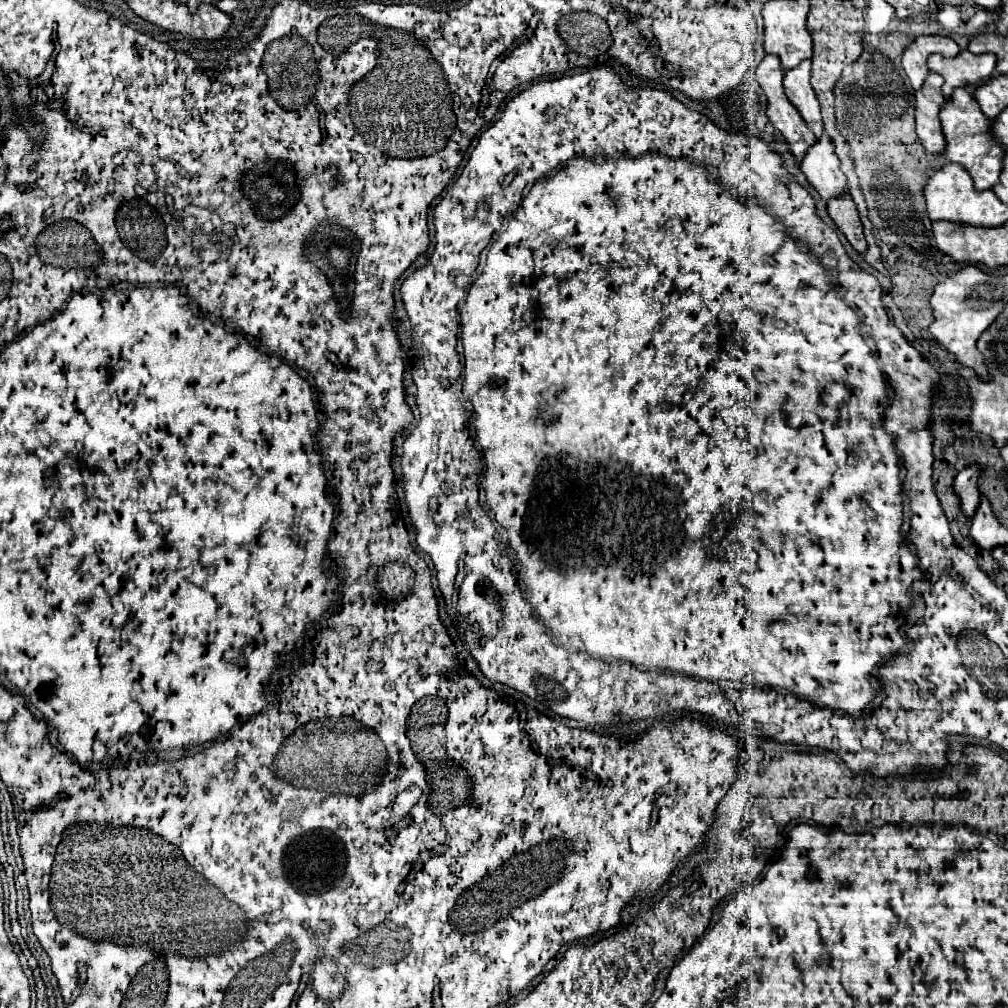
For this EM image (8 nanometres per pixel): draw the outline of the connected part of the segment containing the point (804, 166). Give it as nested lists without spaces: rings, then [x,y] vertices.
[[[823,134],[815,142],[815,146],[811,146],[811,152],[805,154],[801,162],[801,170],[809,180],[809,184],[819,192],[819,196],[825,202],[829,198],[847,194],[847,178],[839,168],[839,158],[827,134]]]

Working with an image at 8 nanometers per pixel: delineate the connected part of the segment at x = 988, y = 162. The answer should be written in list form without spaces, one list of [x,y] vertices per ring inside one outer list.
[[[957,88],[953,92],[951,100],[947,100],[941,106],[939,120],[941,120],[943,136],[945,136],[945,142],[947,142],[941,156],[947,162],[961,164],[969,172],[975,188],[989,190],[999,180],[1003,148],[999,148],[999,144],[995,144],[991,140],[991,136],[989,136],[989,122],[991,120],[987,120],[983,116],[983,112],[979,112],[979,104],[975,104],[975,98],[971,96],[971,92],[965,90],[965,88]]]

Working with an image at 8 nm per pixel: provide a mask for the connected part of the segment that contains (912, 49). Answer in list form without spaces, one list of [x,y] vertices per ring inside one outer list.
[[[917,36],[901,56],[901,66],[905,68],[905,74],[909,76],[915,90],[921,88],[927,76],[927,56],[933,52],[943,56],[957,56],[959,46],[949,36]]]

